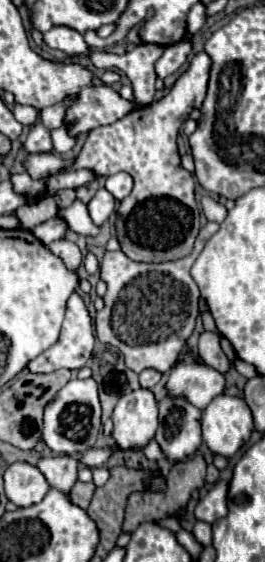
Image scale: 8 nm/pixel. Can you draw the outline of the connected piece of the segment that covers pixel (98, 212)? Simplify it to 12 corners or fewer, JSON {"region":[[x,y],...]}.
{"region":[[99,188],[89,202],[91,220],[101,226],[117,200]]}

